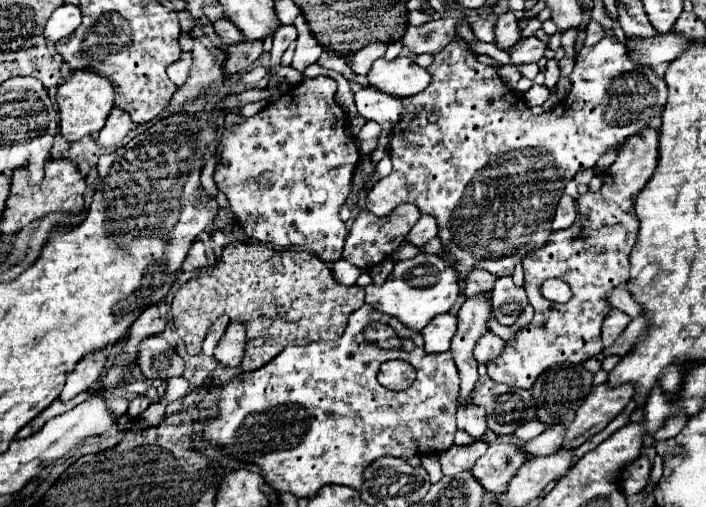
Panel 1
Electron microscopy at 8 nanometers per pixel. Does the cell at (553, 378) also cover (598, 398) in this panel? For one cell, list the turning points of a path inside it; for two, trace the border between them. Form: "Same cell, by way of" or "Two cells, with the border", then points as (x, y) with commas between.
Two cells, with the border (566, 428), (574, 421), (577, 409), (579, 409), (579, 407), (582, 405), (582, 402), (587, 398), (587, 395), (593, 390), (593, 387), (595, 386)

